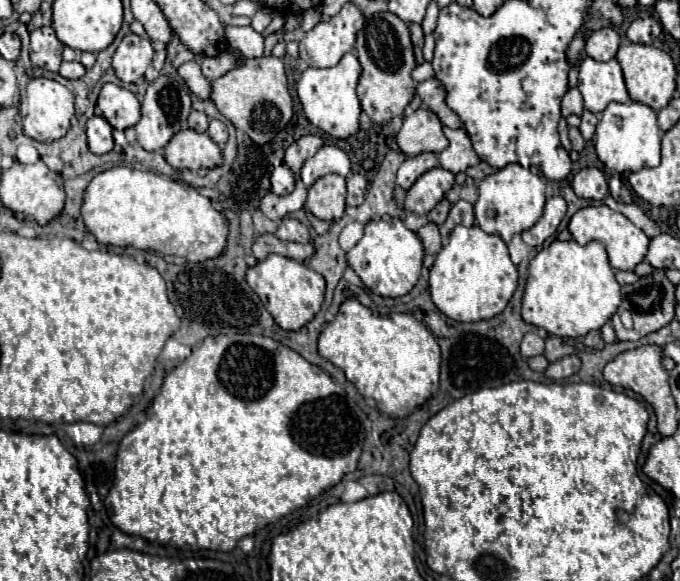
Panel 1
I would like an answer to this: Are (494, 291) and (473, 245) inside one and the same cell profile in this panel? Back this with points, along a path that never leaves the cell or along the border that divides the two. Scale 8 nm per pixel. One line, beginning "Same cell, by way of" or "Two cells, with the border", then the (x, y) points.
Same cell, by way of (484, 268)

